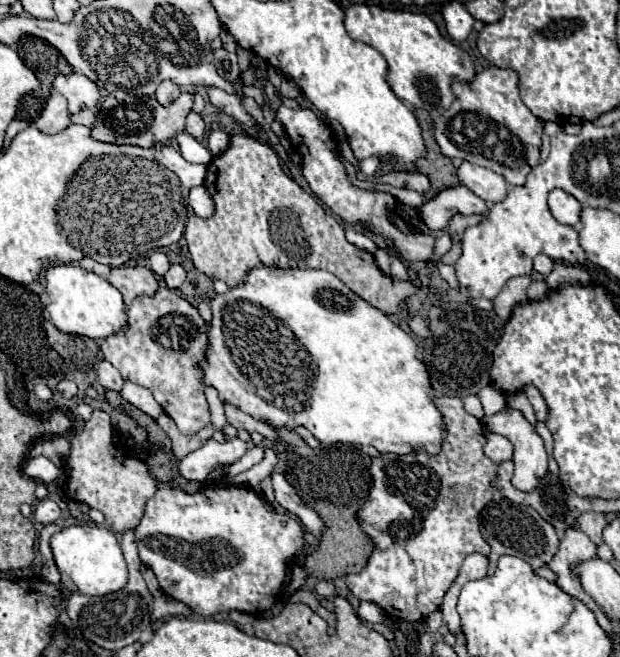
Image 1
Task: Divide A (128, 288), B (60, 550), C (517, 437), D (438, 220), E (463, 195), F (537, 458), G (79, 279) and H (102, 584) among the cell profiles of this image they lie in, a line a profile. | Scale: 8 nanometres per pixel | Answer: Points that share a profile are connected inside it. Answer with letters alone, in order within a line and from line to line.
A
B H
C F
D E
G

